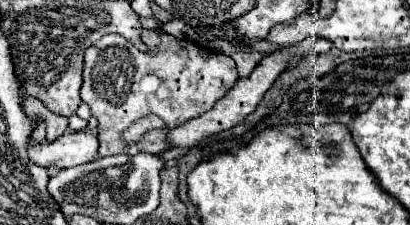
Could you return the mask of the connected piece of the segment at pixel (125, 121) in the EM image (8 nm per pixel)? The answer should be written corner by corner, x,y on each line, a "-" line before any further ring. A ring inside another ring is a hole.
144,29
144,43
164,43
164,51
150,55
150,53
140,53
130,39
114,33
114,35
104,35
102,39
98,39
96,43
92,43
86,53
84,53
84,73
82,73
82,101
90,107
92,115
98,119
98,141
100,141
100,155
118,155
118,153
126,153
126,155
136,155
140,151
144,153
162,153
168,147
168,143
164,141
168,129
212,109
212,105
224,97
224,93
236,83
238,79
238,69
232,57
224,55
224,53
216,53
210,49
204,49
200,45
196,45
194,41
188,39
178,39
162,29
-
146,115
158,115
164,119
166,127
164,129
150,129
142,135
142,139
134,145
128,145
122,139
122,133
136,123
138,119
146,117

